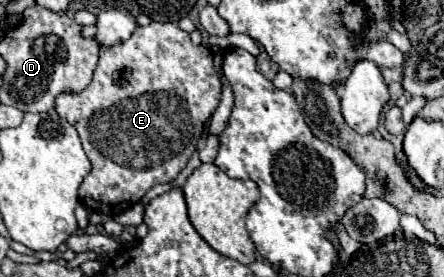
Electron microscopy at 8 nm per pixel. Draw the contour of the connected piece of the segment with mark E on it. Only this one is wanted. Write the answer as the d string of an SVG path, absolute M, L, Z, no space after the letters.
M176 24L138 26L130 40L100 50L92 82L78 94L56 98L56 112L70 122L82 140L82 148L92 162L90 174L80 184L80 202L92 212L116 216L134 206L154 184L170 182L186 166L198 148L204 126L220 102L222 82L212 64L208 46L194 46L190 34Z

